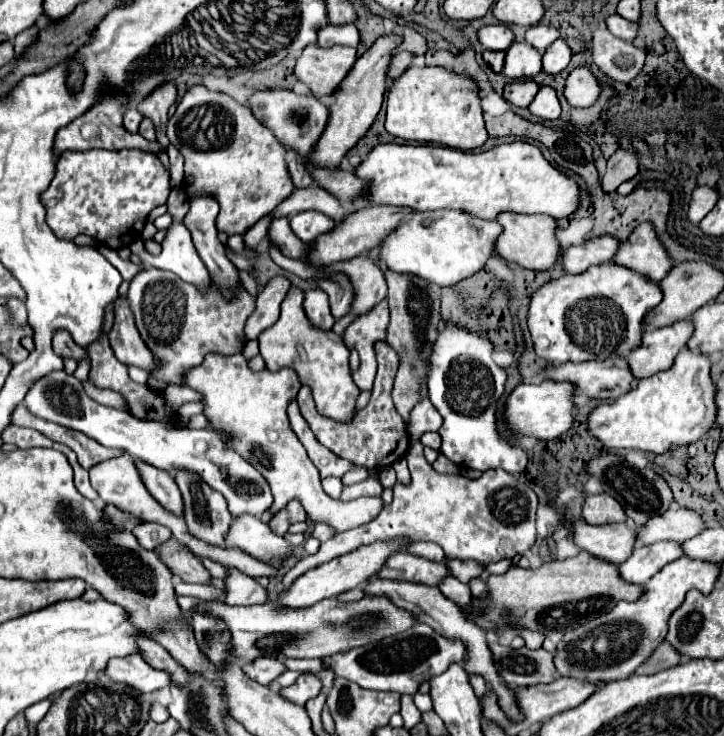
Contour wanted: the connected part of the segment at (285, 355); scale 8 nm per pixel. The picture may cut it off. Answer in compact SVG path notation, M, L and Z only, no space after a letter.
M290 287L280 307L280 319L258 337L260 355L266 361L268 371L278 371L284 367L294 369L300 383L312 389L318 413L338 421L350 421L356 415L354 403L360 395L360 389L354 385L350 375L350 351L334 331L318 333L318 329L310 329L310 321L306 321L302 303L304 293L296 287Z

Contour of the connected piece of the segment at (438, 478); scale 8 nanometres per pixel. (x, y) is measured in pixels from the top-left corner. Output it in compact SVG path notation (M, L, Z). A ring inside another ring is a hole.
M412 443L408 447L406 459L412 471L412 481L408 485L396 483L394 501L384 507L374 521L338 533L330 541L324 541L318 553L302 557L285 574L282 581L285 588L290 587L304 571L328 563L344 553L352 553L362 545L372 545L378 541L434 541L444 549L446 557L470 559L482 565L512 559L514 555L524 555L534 545L538 497L528 483L506 473L504 469L486 471L480 479L434 473L430 463L424 459L422 447L422 443Z

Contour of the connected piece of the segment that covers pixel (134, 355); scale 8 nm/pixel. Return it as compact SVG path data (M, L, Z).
M118 297L114 301L114 323L108 331L108 339L118 361L126 365L136 365L144 371L154 369L154 357L150 357L150 349L146 349L144 341L140 339L128 299Z

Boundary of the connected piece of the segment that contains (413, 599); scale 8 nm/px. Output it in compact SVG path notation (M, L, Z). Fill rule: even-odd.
M372 575L366 585L364 585L364 593L370 597L380 597L386 595L390 597L390 601L408 611L414 613L418 617L420 623L430 625L434 631L450 637L450 639L460 639L466 643L468 649L468 659L466 659L466 671L468 673L480 673L486 683L494 689L494 693L498 693L498 699L502 701L502 709L506 709L506 713L510 713L510 717L518 717L518 709L514 709L514 693L510 693L510 689L506 687L506 683L502 681L502 677L498 677L498 673L494 673L494 665L492 665L492 657L490 657L490 649L486 645L486 631L480 629L478 625L474 625L474 621L470 621L454 601L446 599L438 587L430 587L430 585L422 585L422 583L410 583L410 581L392 581L392 579L382 579L378 575Z

